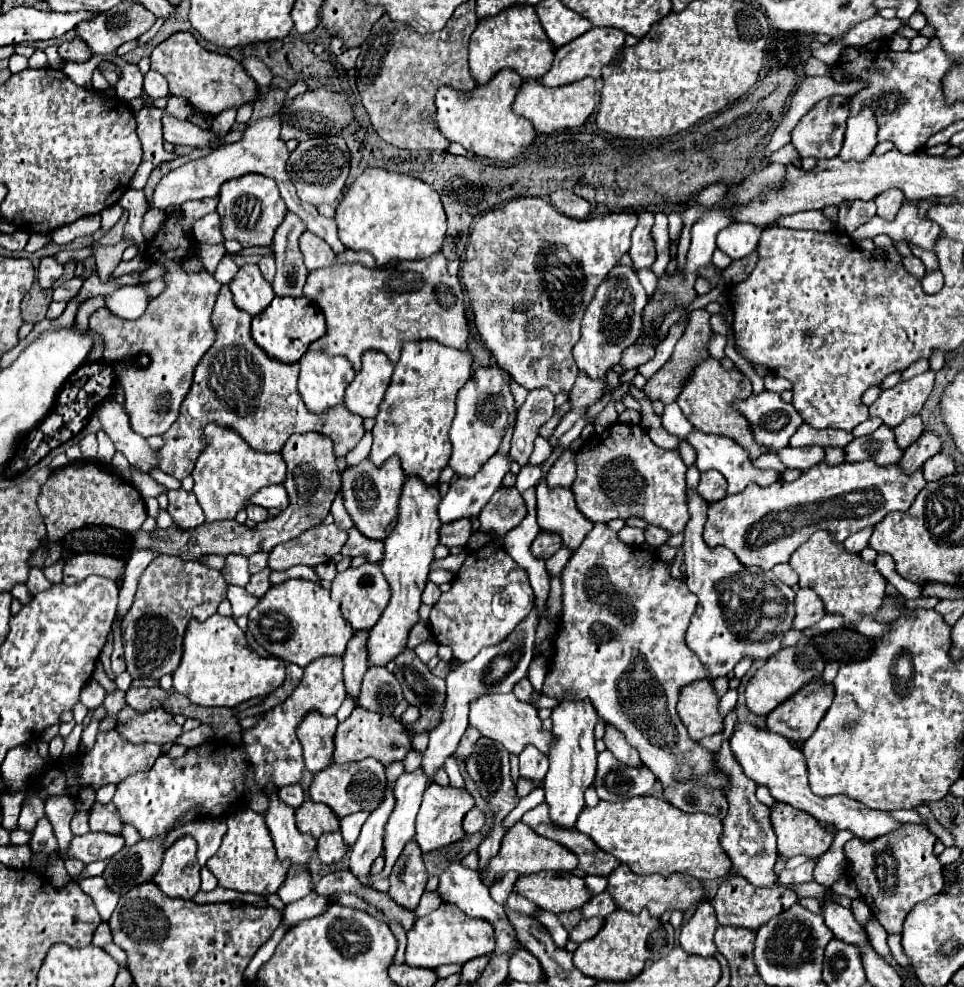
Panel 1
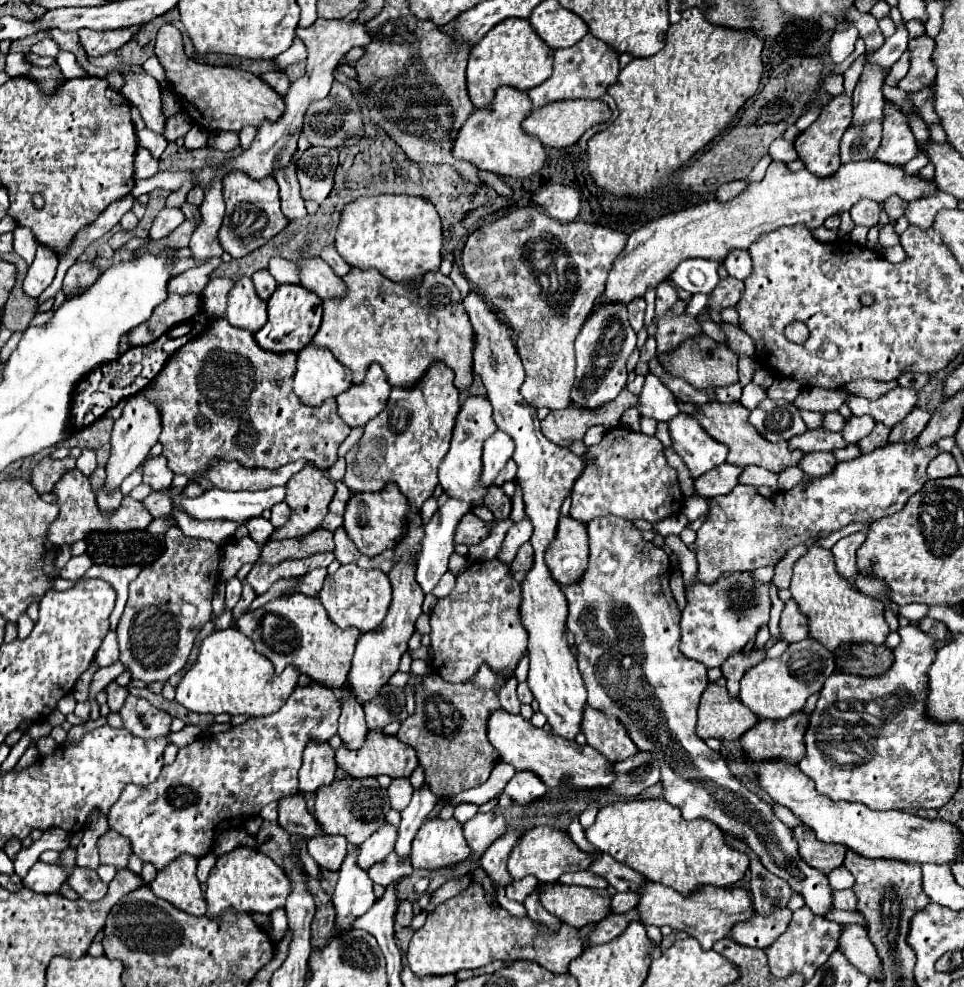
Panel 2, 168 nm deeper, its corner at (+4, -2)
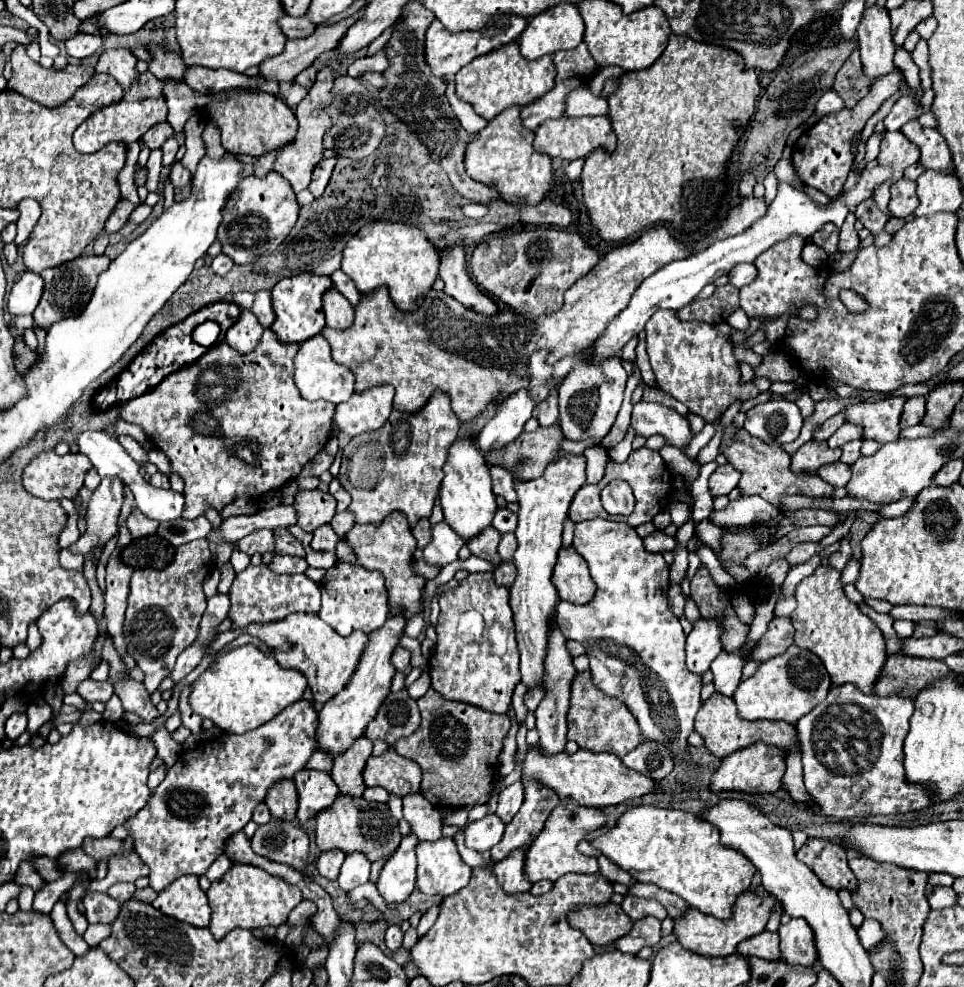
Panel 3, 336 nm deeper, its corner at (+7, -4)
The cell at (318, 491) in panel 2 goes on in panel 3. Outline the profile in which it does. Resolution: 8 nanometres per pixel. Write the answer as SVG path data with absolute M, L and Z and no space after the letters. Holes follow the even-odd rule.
M315 489L315 491L297 493L295 505L299 509L297 511L299 513L297 525L301 529L313 533L317 527L331 523L333 515L335 515L337 501L329 493L321 493L319 489Z

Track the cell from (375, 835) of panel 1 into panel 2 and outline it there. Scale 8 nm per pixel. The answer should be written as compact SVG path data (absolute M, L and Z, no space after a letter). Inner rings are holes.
M358 845L350 847L340 867L340 879L332 895L338 929L350 929L352 921L360 917L362 913L366 913L376 901L368 873L356 863L358 853L360 853Z

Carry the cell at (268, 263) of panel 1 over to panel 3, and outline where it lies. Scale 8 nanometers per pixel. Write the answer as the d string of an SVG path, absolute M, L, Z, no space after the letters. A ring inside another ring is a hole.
M259 291L255 295L255 305L253 305L253 315L257 317L257 321L267 329L271 327L273 319L275 319L275 313L273 313L273 307L271 307L271 293L269 291Z

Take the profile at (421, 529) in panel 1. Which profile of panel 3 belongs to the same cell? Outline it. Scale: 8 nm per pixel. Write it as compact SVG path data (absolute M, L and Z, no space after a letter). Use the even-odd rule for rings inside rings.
M395 615L385 621L385 625L369 635L369 647L365 647L365 655L361 657L361 663L349 681L349 687L337 695L337 699L331 699L323 705L319 711L319 727L317 727L317 749L331 753L333 757L345 753L355 739L365 735L365 729L369 721L375 719L381 703L391 691L391 679L395 675L395 667L391 665L391 653L399 643L399 637L405 629L405 617Z

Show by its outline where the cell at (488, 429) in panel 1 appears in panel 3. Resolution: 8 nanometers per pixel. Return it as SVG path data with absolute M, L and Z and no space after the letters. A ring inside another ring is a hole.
M459 439L449 449L449 459L443 471L445 471L445 479L439 493L443 515L445 515L445 521L453 527L453 531L467 543L491 525L493 515L497 511L495 495L491 491L489 467L485 465L481 449L473 439Z

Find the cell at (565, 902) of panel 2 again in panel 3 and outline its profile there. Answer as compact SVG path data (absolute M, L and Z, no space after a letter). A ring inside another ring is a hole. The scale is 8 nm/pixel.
M615 903L605 907L581 907L569 915L569 923L581 929L591 945L599 947L613 945L633 927L633 921Z

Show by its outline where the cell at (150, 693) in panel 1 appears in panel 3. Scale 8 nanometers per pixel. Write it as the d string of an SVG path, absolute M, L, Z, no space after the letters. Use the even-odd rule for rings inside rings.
M85 679L77 685L77 693L87 701L87 703L95 703L95 701L101 701L101 703L107 703L113 695L113 685L109 681L93 681L93 679Z

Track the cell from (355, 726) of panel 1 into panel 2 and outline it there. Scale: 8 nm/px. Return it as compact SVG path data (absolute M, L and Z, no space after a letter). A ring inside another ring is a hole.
M370 729L360 749L348 749L344 743L340 745L340 749L336 751L336 765L344 769L350 777L370 777L370 775L410 777L410 773L418 765L418 759L416 759L416 751L410 745L404 745L396 735L386 735L380 729Z

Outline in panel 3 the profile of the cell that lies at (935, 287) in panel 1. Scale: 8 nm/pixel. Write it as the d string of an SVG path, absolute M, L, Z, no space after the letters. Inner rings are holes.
M869 199L869 203L861 203L861 207L857 207L855 211L855 217L871 231L871 235L875 235L875 246L883 247L891 241L892 235L885 233L885 223L889 221L889 215L885 215L873 199Z

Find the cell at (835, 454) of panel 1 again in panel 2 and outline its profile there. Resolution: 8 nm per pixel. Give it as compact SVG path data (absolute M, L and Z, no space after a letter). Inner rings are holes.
M848 445L848 447L836 449L836 451L832 451L832 453L834 453L834 457L836 457L838 461L852 461L856 455L860 455L860 449L858 449L858 445Z

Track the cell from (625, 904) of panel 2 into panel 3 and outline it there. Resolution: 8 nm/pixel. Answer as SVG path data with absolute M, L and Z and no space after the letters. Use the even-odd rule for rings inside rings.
M627 895L621 903L623 911L633 919L633 921L639 921L647 915L653 915L657 919L665 919L667 917L667 911L665 907L655 901L655 899L643 899L643 897L633 897L633 895Z

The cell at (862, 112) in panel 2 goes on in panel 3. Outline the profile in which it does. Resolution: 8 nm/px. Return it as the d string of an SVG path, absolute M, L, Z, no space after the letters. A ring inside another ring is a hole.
M873 5L863 11L857 27L857 39L863 67L871 81L877 79L877 75L885 75L885 71L893 71L895 47L891 41L889 11L885 7Z

